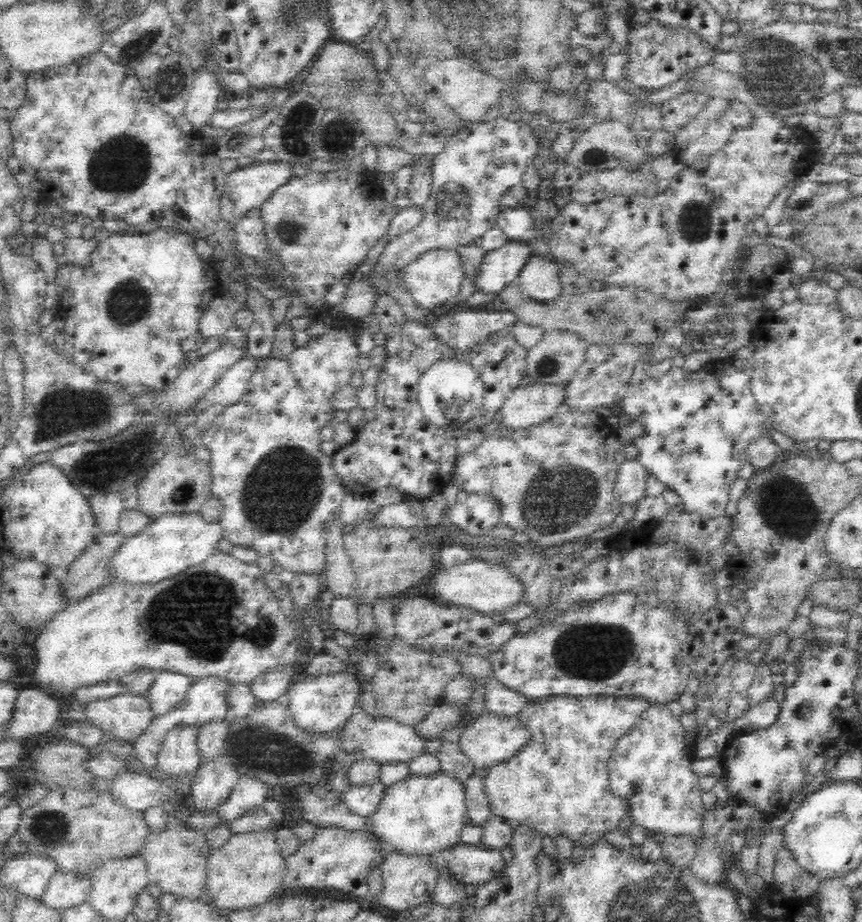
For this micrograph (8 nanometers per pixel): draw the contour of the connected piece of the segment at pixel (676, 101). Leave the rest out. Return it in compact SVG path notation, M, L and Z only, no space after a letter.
M682 91L659 105L660 128L675 135L702 108L708 97L702 93Z

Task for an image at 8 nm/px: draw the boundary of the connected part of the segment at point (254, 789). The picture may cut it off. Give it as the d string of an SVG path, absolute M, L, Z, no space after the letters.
M241 775L228 798L214 806L211 810L218 820L228 822L240 816L254 805L262 805L264 801L271 798L268 787L252 777Z

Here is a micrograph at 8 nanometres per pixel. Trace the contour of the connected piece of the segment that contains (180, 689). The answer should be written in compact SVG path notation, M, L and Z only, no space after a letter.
M156 671L152 684L140 694L143 696L148 713L153 715L168 712L176 702L183 698L193 678L174 671Z

